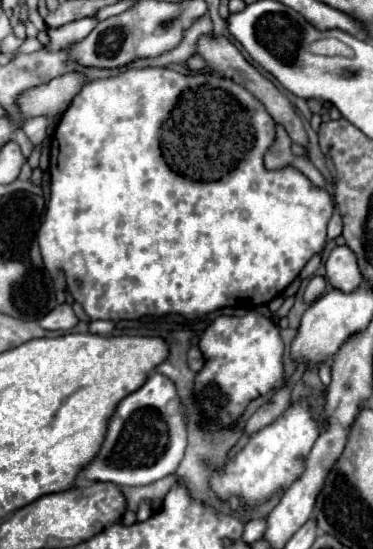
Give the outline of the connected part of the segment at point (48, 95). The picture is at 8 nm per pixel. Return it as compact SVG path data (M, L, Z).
M66 74L60 78L50 80L44 86L32 88L24 92L18 98L20 112L24 116L56 116L60 114L76 96L76 92L82 88L82 76L80 74Z

